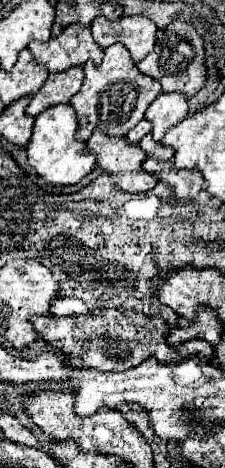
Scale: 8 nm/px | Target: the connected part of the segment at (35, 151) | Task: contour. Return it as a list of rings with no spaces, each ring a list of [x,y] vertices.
[[[57,104],[53,108],[47,108],[35,118],[35,128],[27,144],[27,154],[29,154],[29,164],[37,170],[41,178],[45,178],[51,184],[55,182],[65,186],[65,184],[77,184],[93,170],[93,166],[97,164],[95,156],[93,152],[87,150],[87,144],[75,138],[75,134],[77,134],[77,118],[75,110],[69,104]]]

